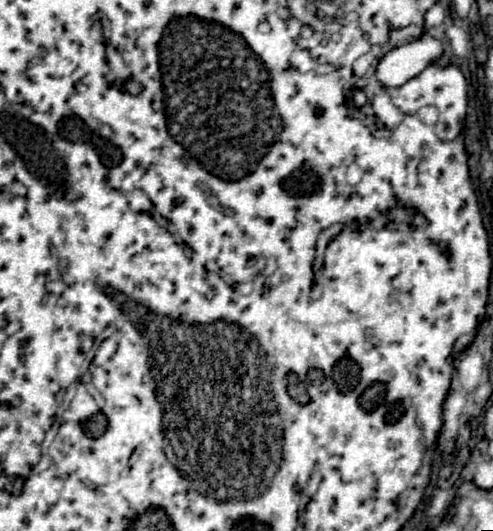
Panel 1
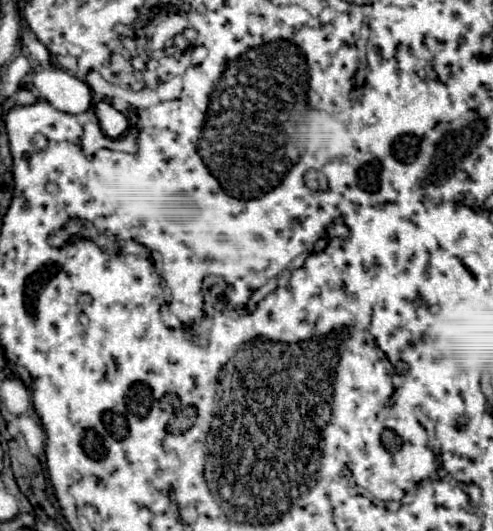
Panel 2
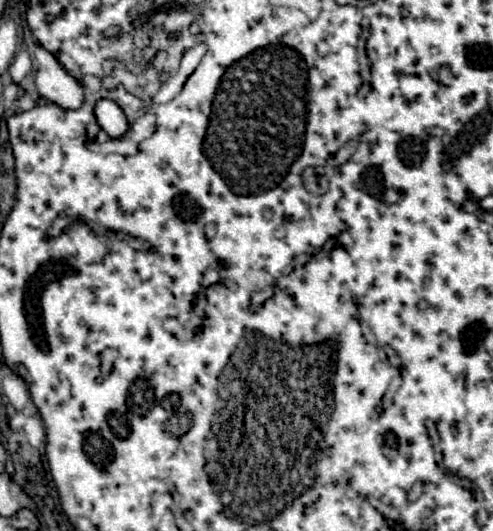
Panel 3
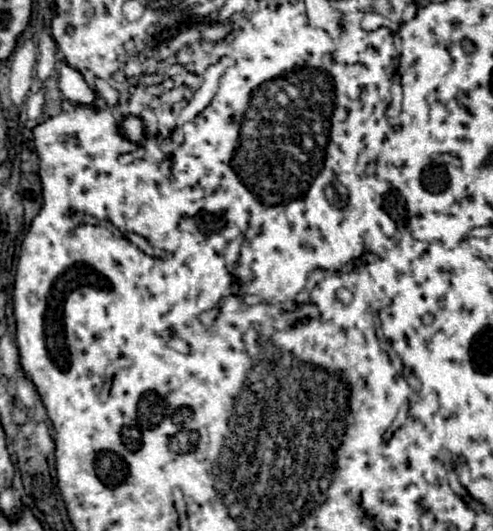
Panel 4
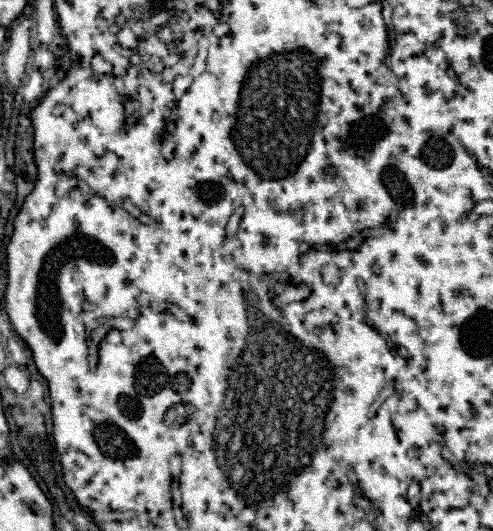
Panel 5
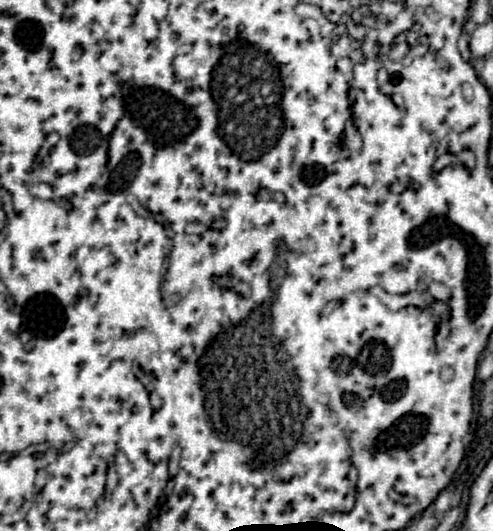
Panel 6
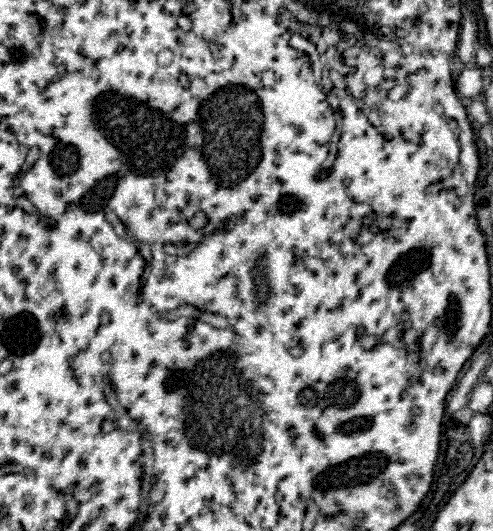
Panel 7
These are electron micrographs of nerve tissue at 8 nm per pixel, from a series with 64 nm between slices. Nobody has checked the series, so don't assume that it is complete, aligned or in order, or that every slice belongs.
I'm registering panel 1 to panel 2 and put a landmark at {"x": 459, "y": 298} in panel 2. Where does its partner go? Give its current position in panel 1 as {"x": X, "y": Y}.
{"x": 20, "y": 284}

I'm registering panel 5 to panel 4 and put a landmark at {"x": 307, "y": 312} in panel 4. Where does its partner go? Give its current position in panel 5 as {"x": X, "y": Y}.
{"x": 294, "y": 287}

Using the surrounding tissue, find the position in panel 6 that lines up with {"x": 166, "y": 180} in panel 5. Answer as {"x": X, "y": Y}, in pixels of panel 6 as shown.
{"x": 360, "y": 163}

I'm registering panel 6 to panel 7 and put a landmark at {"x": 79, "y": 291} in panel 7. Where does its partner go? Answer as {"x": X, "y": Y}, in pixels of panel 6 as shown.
{"x": 100, "y": 272}

